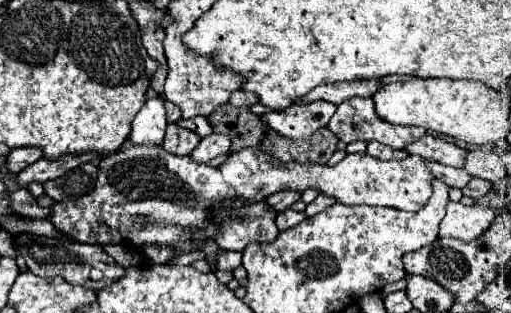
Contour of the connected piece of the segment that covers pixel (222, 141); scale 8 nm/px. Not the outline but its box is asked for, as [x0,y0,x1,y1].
[189,134,229,164]

